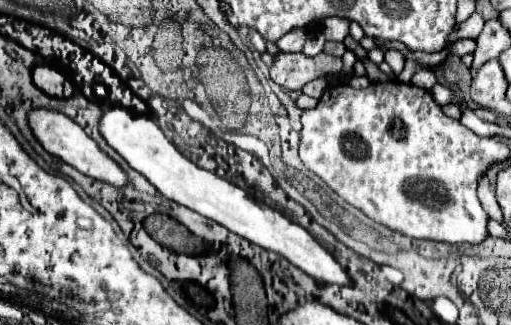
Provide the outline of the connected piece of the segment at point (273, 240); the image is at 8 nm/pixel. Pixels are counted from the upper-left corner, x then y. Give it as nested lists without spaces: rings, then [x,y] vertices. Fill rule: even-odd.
[[[109,105],[103,109],[103,115],[99,119],[99,133],[111,145],[131,169],[141,173],[151,185],[163,193],[163,197],[185,205],[199,215],[217,221],[219,225],[227,227],[229,231],[237,233],[239,237],[247,239],[253,245],[259,245],[267,251],[275,251],[283,255],[289,263],[311,275],[319,283],[331,283],[331,285],[353,285],[349,275],[341,269],[341,265],[333,259],[333,255],[323,249],[301,225],[291,223],[285,215],[281,215],[277,209],[259,203],[251,199],[251,195],[237,187],[235,183],[201,169],[193,161],[189,161],[161,131],[157,121],[149,115],[131,113],[127,107]]]

